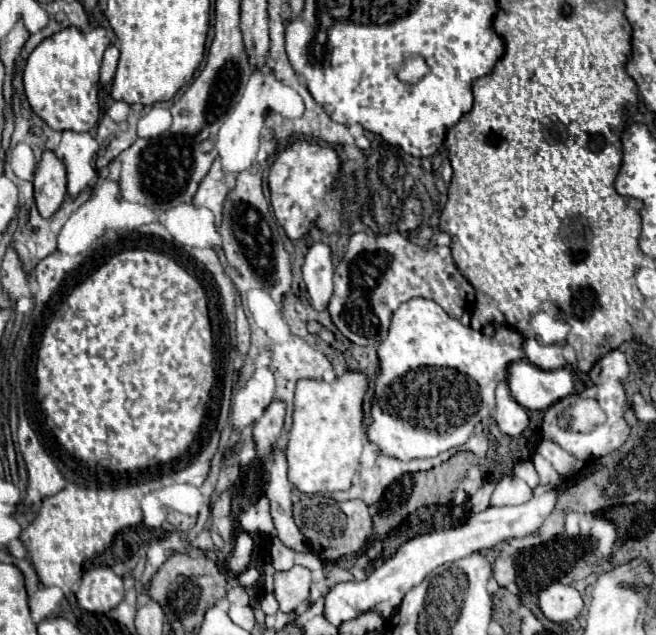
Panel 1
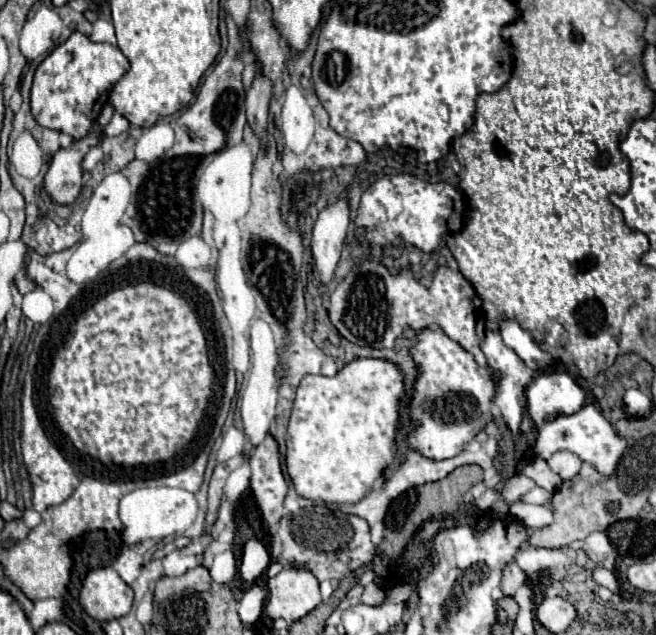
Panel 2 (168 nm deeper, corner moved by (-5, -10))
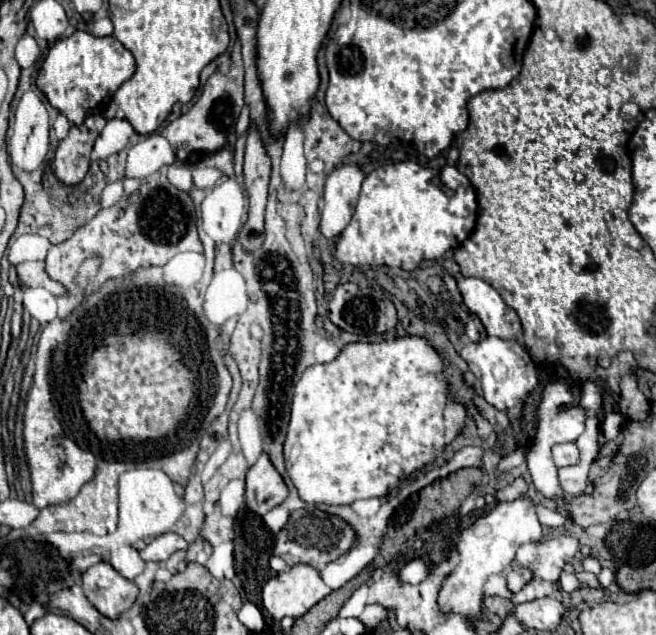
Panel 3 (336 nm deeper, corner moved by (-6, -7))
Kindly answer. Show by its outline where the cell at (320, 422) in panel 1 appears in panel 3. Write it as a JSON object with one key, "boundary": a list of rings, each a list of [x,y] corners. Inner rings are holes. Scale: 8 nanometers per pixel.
{"boundary":[[[405,335],[405,337],[395,337],[391,341],[381,341],[381,343],[349,343],[341,349],[341,353],[333,361],[307,367],[303,377],[295,385],[289,433],[285,439],[285,467],[287,467],[289,479],[299,491],[299,497],[307,503],[325,503],[325,505],[351,505],[357,499],[385,497],[399,485],[399,481],[421,471],[425,465],[431,465],[443,453],[443,449],[449,443],[453,443],[457,435],[461,435],[465,427],[465,419],[467,419],[467,409],[455,401],[455,397],[449,391],[447,381],[441,379],[443,371],[445,371],[445,363],[441,355],[421,335]]]}

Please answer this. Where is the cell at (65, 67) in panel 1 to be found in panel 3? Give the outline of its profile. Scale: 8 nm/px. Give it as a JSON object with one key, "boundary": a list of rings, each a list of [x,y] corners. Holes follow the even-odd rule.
{"boundary":[[[75,31],[67,39],[59,39],[47,53],[37,87],[47,95],[49,103],[59,109],[73,125],[81,125],[87,115],[103,113],[113,93],[135,73],[133,55],[113,37],[95,37],[85,31]]]}

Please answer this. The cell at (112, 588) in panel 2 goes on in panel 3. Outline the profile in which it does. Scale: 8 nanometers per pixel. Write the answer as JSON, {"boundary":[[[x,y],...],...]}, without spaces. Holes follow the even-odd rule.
{"boundary":[[[101,561],[83,573],[83,591],[89,603],[105,617],[117,619],[137,599],[137,585]]]}

